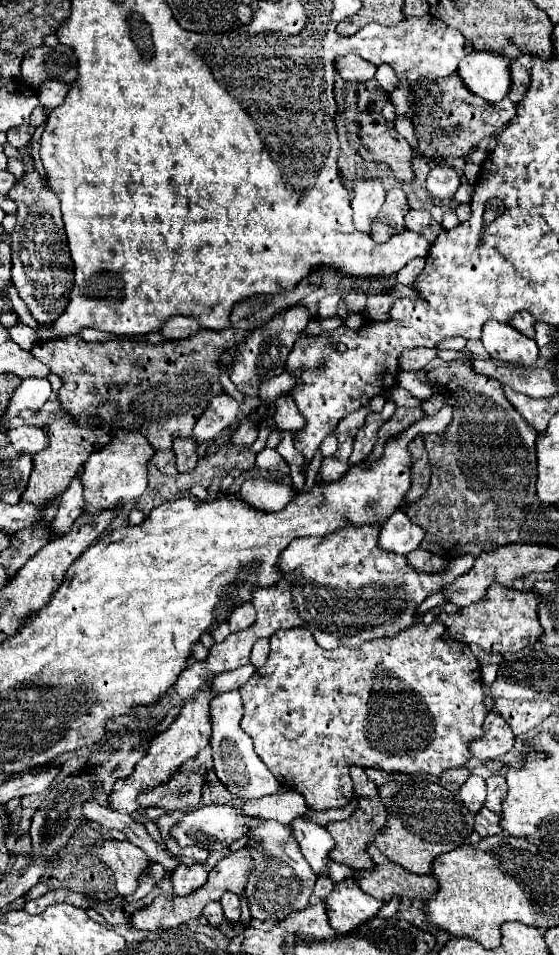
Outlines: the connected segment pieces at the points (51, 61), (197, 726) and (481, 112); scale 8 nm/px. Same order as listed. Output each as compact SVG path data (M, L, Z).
M67 45L57 47L37 47L29 49L25 53L25 61L21 63L23 83L29 87L39 87L45 81L61 81L61 83L73 83L77 79L77 57L73 49Z
M199 691L193 701L187 701L183 705L179 717L171 723L171 727L151 741L151 747L147 749L145 757L137 763L135 771L129 777L125 777L125 779L121 779L121 781L117 781L113 785L113 791L111 791L109 799L107 799L111 811L123 813L123 815L133 815L139 809L137 795L145 793L151 787L167 783L173 773L177 773L189 759L193 759L203 747L207 747L209 733L211 733L211 725L209 725L209 697L213 697L209 691Z
M455 73L441 79L441 97L437 101L433 101L425 89L419 89L415 97L419 101L413 105L413 125L425 157L463 157L471 147L479 145L483 137L495 135L511 121L511 117L515 117L515 105L507 97L497 105L489 105L469 93Z

